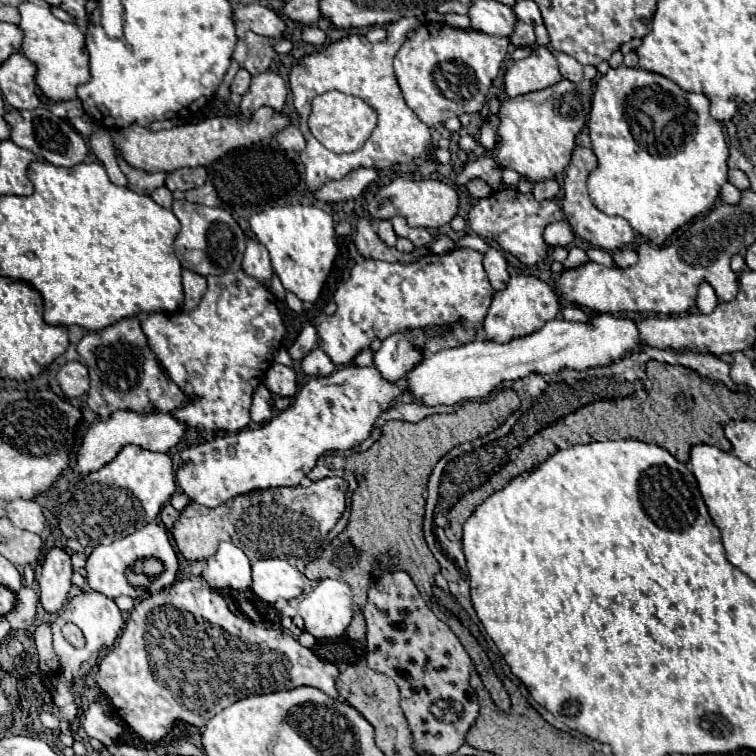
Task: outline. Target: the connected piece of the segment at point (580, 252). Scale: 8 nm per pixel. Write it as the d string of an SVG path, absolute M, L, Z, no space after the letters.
M570 247L570 251L568 251L568 259L564 261L564 267L576 268L587 261L588 257L586 257L584 249L580 249L580 247Z

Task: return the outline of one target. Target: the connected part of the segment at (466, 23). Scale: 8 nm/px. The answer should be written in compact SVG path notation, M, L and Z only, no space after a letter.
M446 15L444 17L444 23L446 25L450 25L450 27L456 27L456 29L472 29L472 25L470 25L470 17L466 17L466 15Z

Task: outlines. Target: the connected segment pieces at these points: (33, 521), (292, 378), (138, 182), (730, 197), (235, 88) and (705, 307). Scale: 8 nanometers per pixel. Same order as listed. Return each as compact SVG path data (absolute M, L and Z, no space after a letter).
M16 499L16 501L10 501L6 505L6 513L8 513L8 519L18 527L18 529L26 529L30 533L36 533L40 535L46 527L46 519L44 519L44 513L40 509L38 503L34 501L24 501L24 499Z
M280 363L270 365L262 383L274 395L280 395L280 397L294 397L294 393L296 393L296 373L294 373L294 369L280 365Z
M118 155L118 165L122 169L122 173L128 177L130 181L130 189L136 191L136 193L144 193L144 195L150 195L154 189L162 187L164 185L164 179L168 173L148 173L144 169L136 169L136 167L130 167L122 155Z
M724 183L720 195L722 195L722 199L724 199L726 203L730 203L730 205L736 205L736 201L740 201L740 191L738 191L732 183Z
M240 69L232 81L230 91L236 95L244 95L248 91L248 87L250 87L250 73L246 69Z
M700 283L700 287L698 287L698 303L696 305L698 305L698 309L702 313L710 313L718 305L716 293L708 283Z

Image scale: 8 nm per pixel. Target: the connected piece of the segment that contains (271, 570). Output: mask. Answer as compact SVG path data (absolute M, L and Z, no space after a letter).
M284 559L254 561L252 581L252 591L266 603L300 597L308 583L308 579Z

